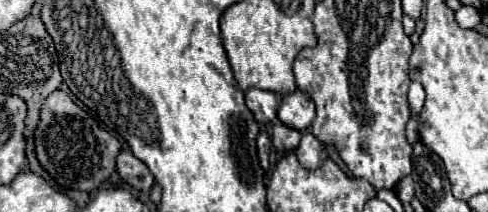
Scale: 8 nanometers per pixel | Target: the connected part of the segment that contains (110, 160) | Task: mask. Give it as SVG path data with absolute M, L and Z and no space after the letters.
M57 89L41 105L39 125L35 129L35 153L41 167L63 189L91 193L115 171L115 159L121 151L119 139L107 133L93 115L83 111L73 99Z

